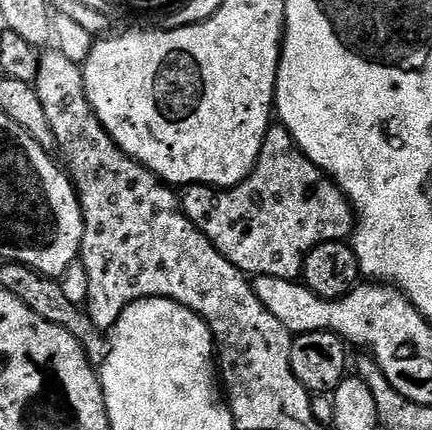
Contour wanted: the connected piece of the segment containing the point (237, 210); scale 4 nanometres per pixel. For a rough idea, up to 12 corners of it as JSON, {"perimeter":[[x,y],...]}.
{"perimeter":[[282,126],[195,225],[239,271],[294,281],[348,239],[347,196]]}

